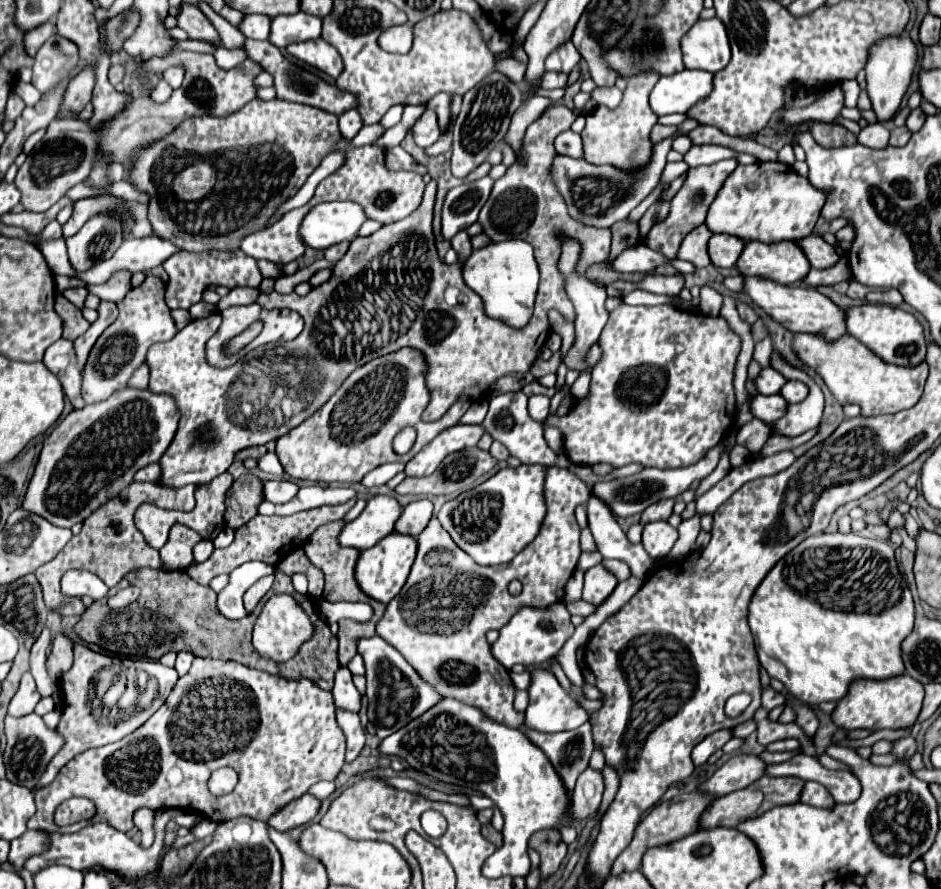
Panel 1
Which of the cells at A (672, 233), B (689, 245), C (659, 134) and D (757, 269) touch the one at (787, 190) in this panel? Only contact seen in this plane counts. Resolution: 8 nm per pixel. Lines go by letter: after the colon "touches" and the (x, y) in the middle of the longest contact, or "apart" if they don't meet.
A: touches (716, 193)
B: touches (708, 227)
C: apart
D: touches (769, 243)

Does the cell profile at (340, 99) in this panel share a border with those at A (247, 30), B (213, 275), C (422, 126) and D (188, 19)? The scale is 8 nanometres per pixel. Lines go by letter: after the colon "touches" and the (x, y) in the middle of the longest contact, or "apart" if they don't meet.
A: touches (249, 38)
B: apart
C: apart
D: touches (211, 23)

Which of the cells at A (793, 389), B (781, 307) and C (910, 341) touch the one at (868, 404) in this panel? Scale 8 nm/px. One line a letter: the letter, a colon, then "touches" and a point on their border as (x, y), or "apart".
A: apart
B: touches (820, 335)
C: touches (879, 355)

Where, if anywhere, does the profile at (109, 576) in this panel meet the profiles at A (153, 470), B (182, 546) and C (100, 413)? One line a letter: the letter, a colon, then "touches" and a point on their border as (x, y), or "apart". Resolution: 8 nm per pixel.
A: touches (147, 482)
B: touches (162, 560)
C: touches (108, 500)

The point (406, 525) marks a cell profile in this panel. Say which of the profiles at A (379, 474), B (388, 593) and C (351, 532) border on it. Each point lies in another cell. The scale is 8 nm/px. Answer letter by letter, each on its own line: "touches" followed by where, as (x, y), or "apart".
A: apart
B: touches (404, 534)
C: touches (398, 517)

